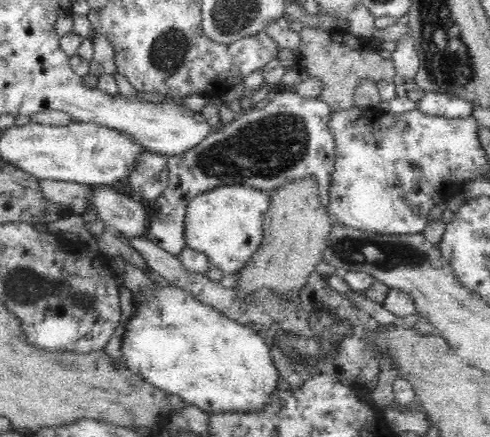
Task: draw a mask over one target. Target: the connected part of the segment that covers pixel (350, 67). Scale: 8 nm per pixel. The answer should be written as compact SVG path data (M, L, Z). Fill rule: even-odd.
M303 27L300 31L302 43L298 49L297 65L304 67L312 77L320 77L324 82L322 99L325 99L332 111L357 108L354 102L354 91L364 78L372 78L376 83L380 80L391 81L396 77L396 66L392 59L385 59L370 43L354 36L350 32L334 35L333 32L312 27Z

